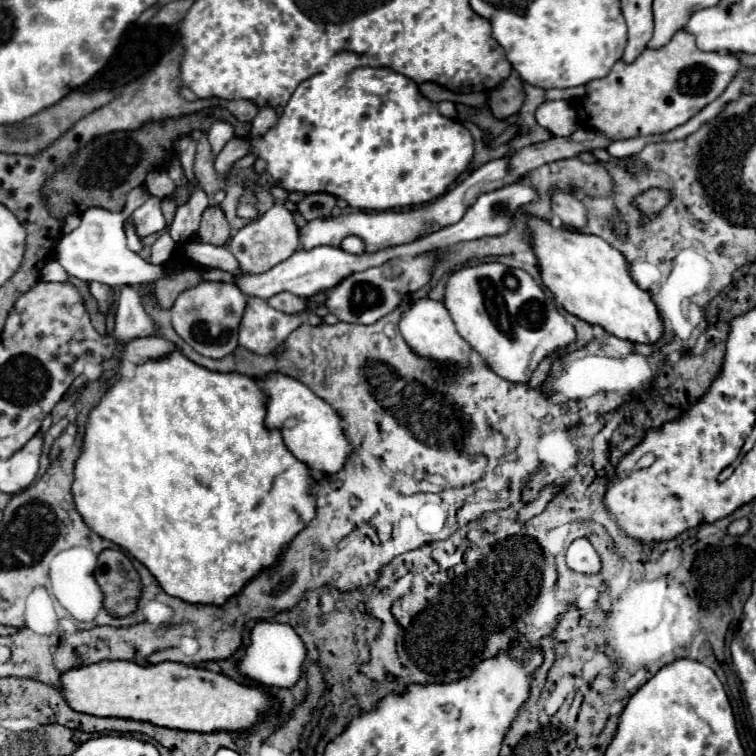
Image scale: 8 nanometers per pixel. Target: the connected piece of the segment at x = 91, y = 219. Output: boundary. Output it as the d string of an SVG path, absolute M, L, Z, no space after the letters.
M138 188L138 194L134 192L132 198L128 200L128 206L122 212L110 212L104 208L88 208L82 214L82 224L72 230L70 234L62 236L60 242L56 244L56 260L62 264L62 268L84 282L102 282L112 288L118 286L134 286L134 284L144 284L144 282L154 282L160 276L166 274L170 264L166 266L154 266L150 262L144 262L136 252L128 250L126 246L126 234L124 234L124 220L128 214L138 208L146 200L146 188Z

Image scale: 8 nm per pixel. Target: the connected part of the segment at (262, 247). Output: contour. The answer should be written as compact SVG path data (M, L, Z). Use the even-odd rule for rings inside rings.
M274 204L256 222L250 222L244 228L240 228L232 236L228 248L238 258L240 268L244 272L248 272L248 274L262 274L262 272L270 270L272 266L276 266L278 262L290 258L298 250L298 246L300 246L300 242L298 242L298 228L294 224L292 214L282 204Z

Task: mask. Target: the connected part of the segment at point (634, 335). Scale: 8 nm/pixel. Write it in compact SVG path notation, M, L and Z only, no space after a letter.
M530 218L530 232L542 282L566 312L630 342L654 344L664 336L664 322L650 292L634 282L628 260L616 248L592 234L556 230L540 218Z

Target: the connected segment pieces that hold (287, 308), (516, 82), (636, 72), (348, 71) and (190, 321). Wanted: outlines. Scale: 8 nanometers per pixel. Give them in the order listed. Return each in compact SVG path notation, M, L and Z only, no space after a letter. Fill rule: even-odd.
M280 292L270 298L270 306L285 313L303 313L306 312L306 304L303 298L300 298L290 292Z
M516 72L510 74L508 80L504 80L496 90L490 92L490 110L496 118L504 120L516 112L520 112L524 104L524 84Z
M676 32L674 38L666 46L662 46L658 50L644 50L632 64L618 60L608 76L588 82L586 94L576 104L580 126L600 130L608 138L614 138L614 140L668 132L676 126L686 124L702 108L706 108L716 98L720 98L722 92L728 88L728 84L734 80L734 76L738 74L740 68L742 68L742 64L734 54L704 52L696 46L696 38L692 38L692 34Z
M330 68L326 72L320 72L308 80L304 80L296 92L292 94L290 102L284 106L284 110L280 112L280 120L278 124L268 130L264 134L264 138L254 138L250 140L250 144L254 146L258 158L264 158L268 162L268 174L282 182L282 186L290 192L304 192L304 194L312 194L312 192L326 192L332 194L336 198L344 198L350 206L360 208L360 210L374 210L374 212L384 212L384 210L400 210L400 208L412 208L412 206L420 206L426 204L430 200L440 198L442 194L446 194L446 190L458 180L458 176L462 172L468 170L472 158L474 158L474 138L470 134L470 130L446 116L442 116L436 110L436 104L430 102L428 98L424 98L418 92L418 84L412 82L410 78L390 70L390 68Z
M202 282L200 286L182 292L170 314L172 314L172 328L176 334L190 344L196 352L208 358L224 358L234 352L238 346L238 326L246 306L246 296L234 284L226 282Z

